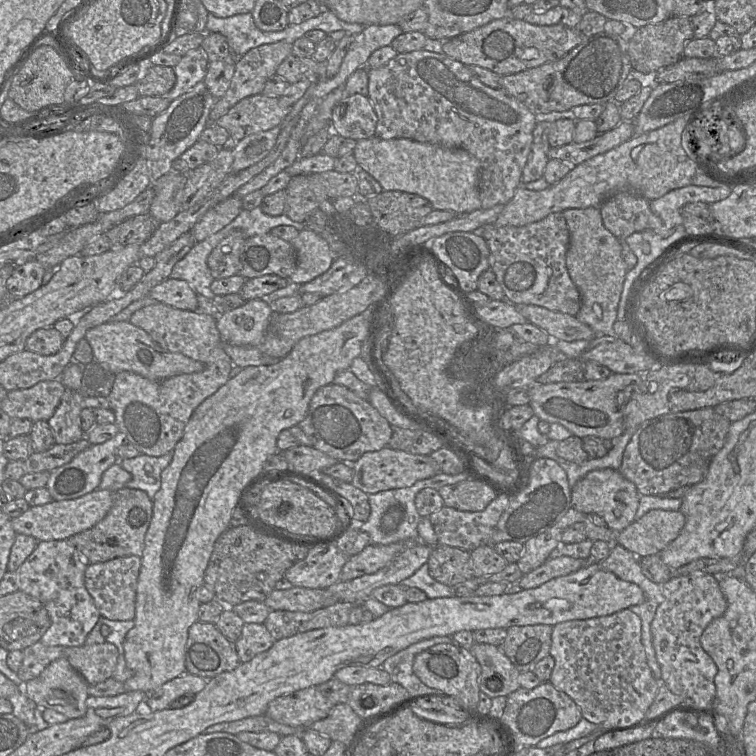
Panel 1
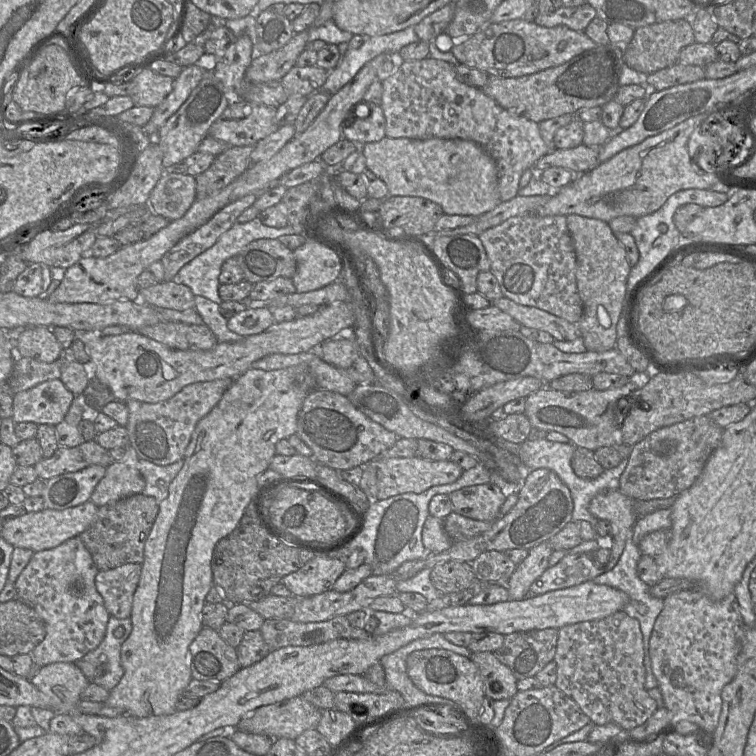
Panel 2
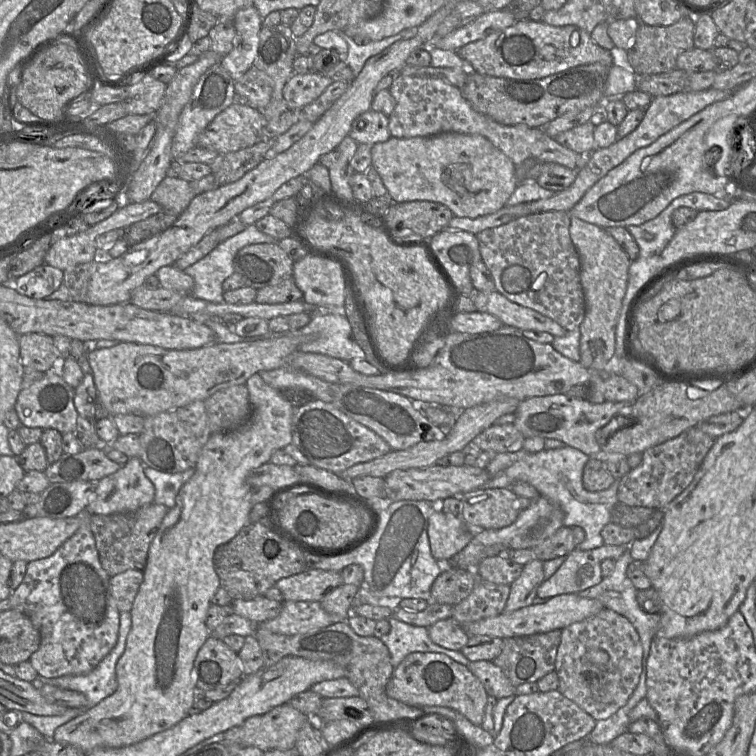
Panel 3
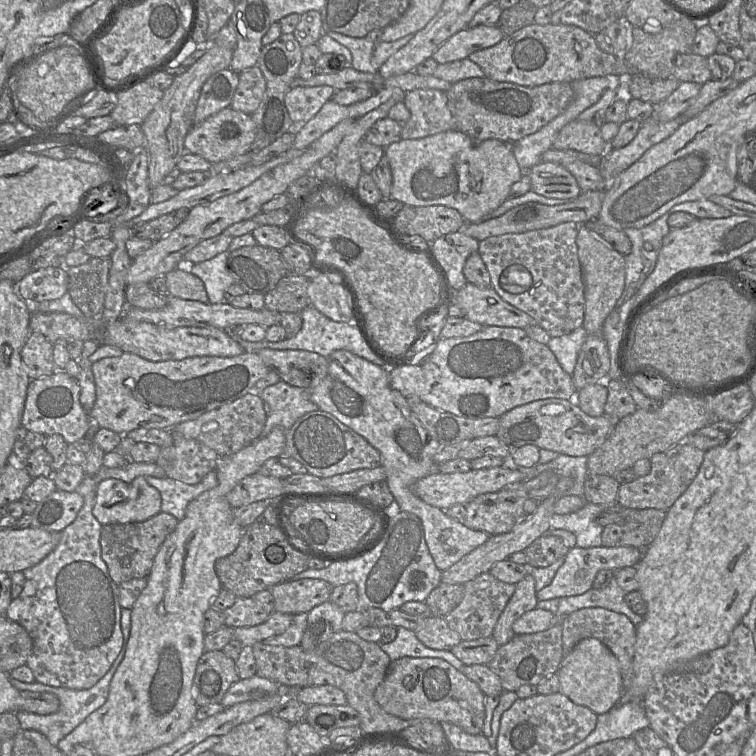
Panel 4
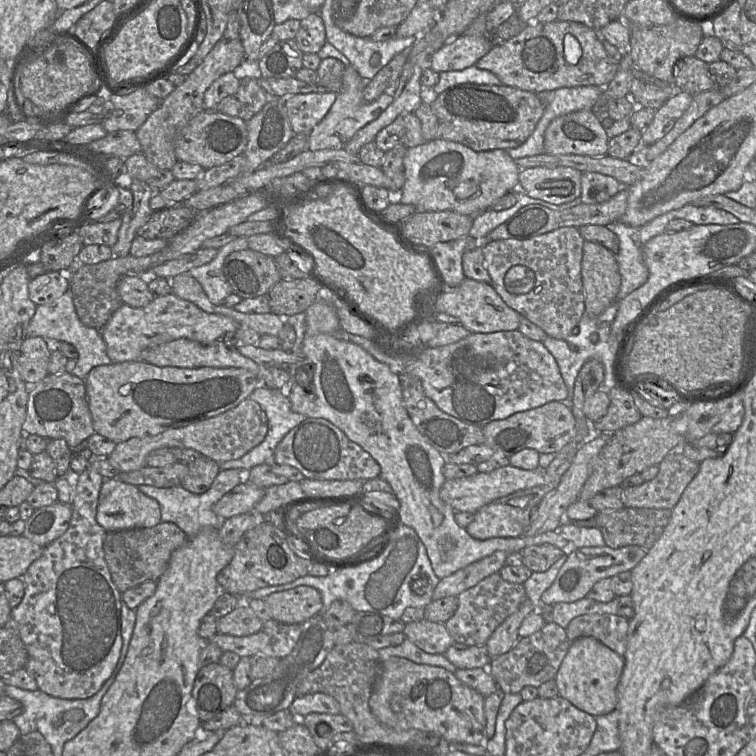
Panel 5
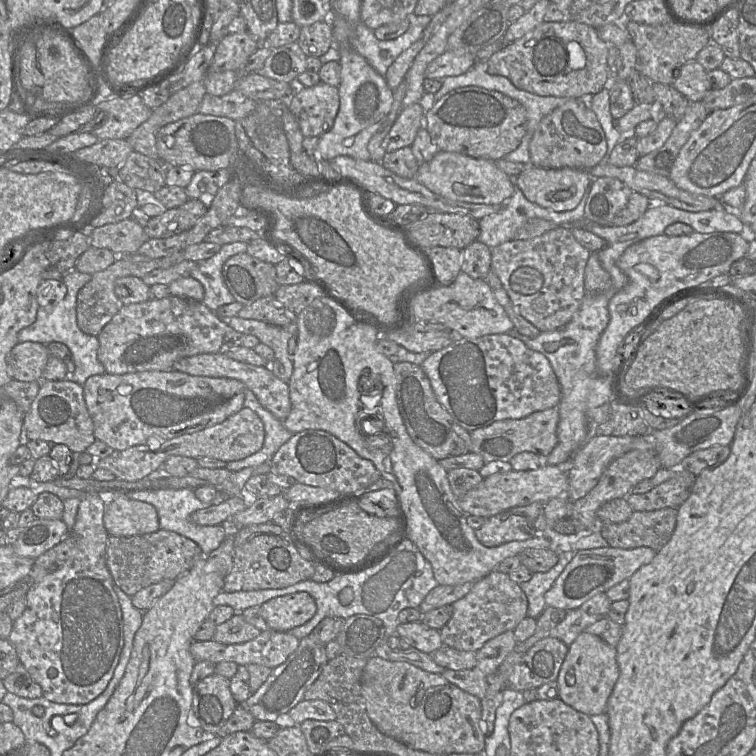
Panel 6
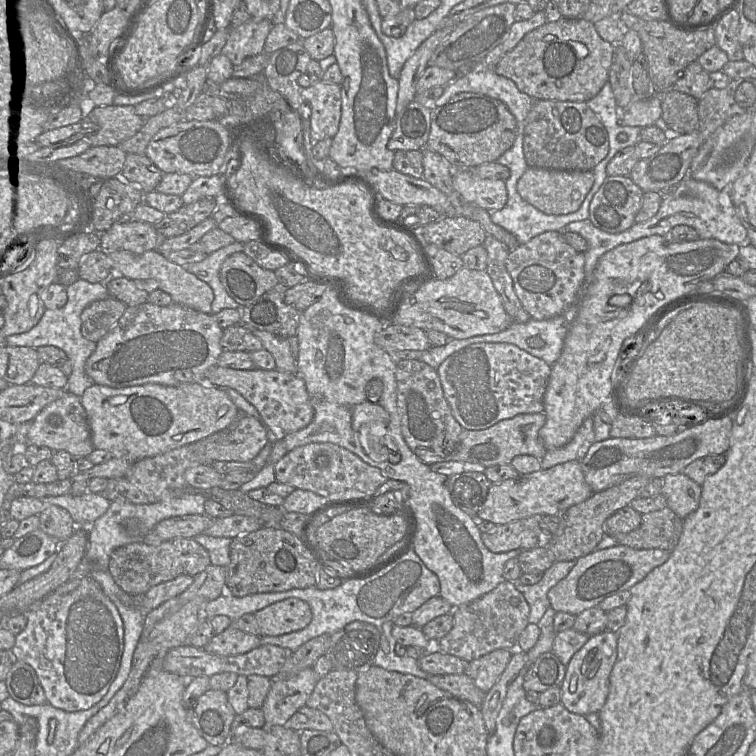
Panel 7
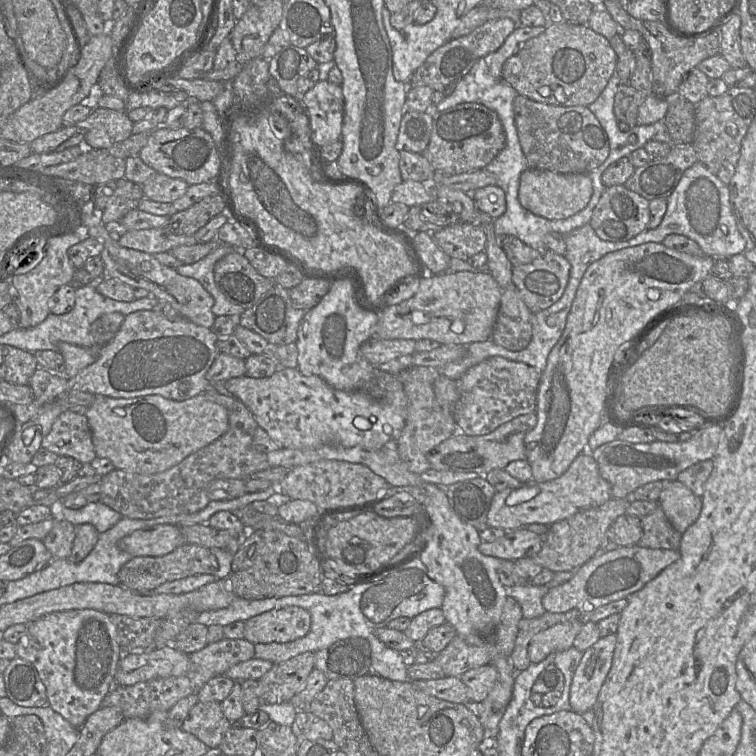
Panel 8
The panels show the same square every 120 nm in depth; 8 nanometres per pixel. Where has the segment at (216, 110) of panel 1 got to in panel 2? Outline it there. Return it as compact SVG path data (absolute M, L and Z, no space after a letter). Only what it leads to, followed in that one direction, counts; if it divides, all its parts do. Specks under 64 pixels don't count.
M308 30L296 33L282 48L252 59L245 72L246 82L281 81L296 65L299 55L306 49L308 37Z

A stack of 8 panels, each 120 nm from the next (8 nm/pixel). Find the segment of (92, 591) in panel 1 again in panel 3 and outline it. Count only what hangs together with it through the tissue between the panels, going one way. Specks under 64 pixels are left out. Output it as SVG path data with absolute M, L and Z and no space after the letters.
M134 569L110 577L110 591L120 612L131 611L143 578L143 571Z

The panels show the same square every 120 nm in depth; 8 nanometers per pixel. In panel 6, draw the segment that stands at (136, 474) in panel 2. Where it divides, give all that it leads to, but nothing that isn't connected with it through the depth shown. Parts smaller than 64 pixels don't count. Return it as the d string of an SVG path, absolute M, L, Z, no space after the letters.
M127 492L103 495L106 499L103 522L109 536L137 536L150 534L160 529L157 511L151 504L130 499Z

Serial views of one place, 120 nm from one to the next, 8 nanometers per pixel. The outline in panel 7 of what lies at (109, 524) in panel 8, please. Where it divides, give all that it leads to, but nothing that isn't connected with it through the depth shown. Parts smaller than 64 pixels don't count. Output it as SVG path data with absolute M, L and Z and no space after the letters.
M85 493L80 496L70 494L49 496L41 499L44 503L66 509L71 515L76 529L89 533L94 522L109 508L110 501L101 494Z

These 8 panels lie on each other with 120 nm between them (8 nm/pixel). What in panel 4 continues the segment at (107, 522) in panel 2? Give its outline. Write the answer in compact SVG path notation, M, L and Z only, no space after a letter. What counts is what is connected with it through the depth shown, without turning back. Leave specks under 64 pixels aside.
M161 511L143 522L102 525L101 557L113 581L119 585L134 578L147 578L161 545L175 530L178 522L173 515Z

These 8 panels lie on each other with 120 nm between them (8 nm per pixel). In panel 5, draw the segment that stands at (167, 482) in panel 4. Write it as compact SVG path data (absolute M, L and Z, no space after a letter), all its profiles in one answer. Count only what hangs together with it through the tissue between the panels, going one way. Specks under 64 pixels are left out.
M241 469L220 470L211 487L203 494L193 494L182 486L157 488L148 485L139 486L139 490L146 496L156 500L161 510L161 521L177 525L188 538L196 536L202 529L212 527L220 529L223 519L213 511L215 503L226 493L242 482L248 482L248 471Z

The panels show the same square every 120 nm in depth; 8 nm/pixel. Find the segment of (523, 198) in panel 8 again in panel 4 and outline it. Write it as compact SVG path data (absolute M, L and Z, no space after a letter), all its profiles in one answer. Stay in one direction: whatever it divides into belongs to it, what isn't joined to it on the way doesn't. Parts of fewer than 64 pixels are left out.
M541 161L525 172L530 177L531 190L545 197L574 199L582 193L575 177L561 164Z

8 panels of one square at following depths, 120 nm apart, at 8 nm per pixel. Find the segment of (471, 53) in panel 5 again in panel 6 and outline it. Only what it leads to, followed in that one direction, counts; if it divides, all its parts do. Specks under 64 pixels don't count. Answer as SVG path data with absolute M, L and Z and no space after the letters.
M446 50L428 65L425 78L443 80L449 76L459 76L475 65L476 55L456 54L454 51Z

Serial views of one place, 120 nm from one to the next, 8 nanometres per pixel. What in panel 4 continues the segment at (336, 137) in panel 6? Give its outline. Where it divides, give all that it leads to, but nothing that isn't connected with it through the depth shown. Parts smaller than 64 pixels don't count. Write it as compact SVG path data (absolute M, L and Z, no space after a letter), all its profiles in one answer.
M383 88L375 91L370 98L350 106L342 106L329 100L311 120L299 129L295 135L293 148L306 150L314 141L342 120L356 120L364 116L388 101L393 93L394 88Z

